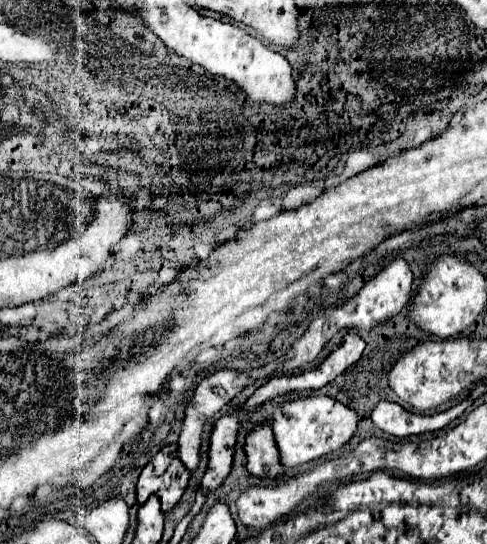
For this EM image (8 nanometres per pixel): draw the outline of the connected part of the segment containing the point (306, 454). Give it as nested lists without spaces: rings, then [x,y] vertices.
[[[296,397],[292,401],[284,401],[272,415],[274,441],[280,453],[280,463],[284,467],[298,467],[340,449],[346,441],[350,441],[356,427],[356,413],[332,397]]]

